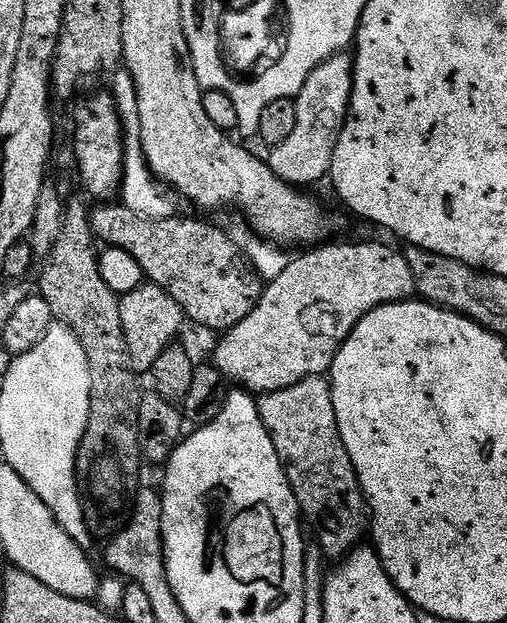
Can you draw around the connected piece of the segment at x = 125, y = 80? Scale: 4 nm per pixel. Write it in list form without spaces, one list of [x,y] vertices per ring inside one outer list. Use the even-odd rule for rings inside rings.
[[[127,70],[117,71],[116,74],[117,76],[112,80],[110,95],[116,101],[116,114],[122,121],[124,134],[124,163],[120,178],[119,199],[122,201],[123,207],[129,208],[136,216],[141,216],[147,220],[173,219],[177,215],[175,204],[177,201],[174,199],[173,193],[165,185],[161,184],[148,169],[148,163],[140,145],[138,102],[136,101],[136,87],[132,81],[132,75]]]

